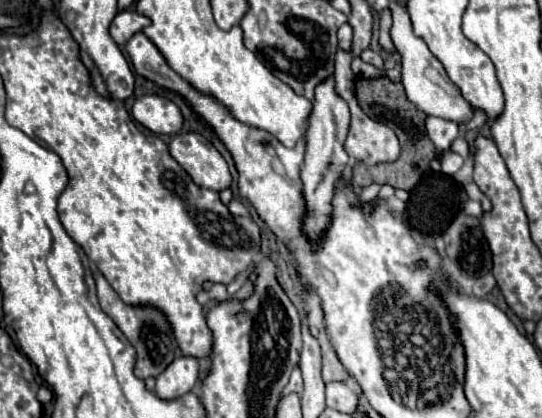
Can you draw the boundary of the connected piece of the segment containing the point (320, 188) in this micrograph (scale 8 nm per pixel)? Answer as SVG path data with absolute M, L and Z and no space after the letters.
M329 75L325 81L321 81L315 89L315 99L311 101L311 119L309 119L309 131L307 131L307 155L305 163L301 167L301 179L303 179L303 195L307 201L307 217L305 217L305 233L311 241L315 241L321 231L329 225L329 213L331 213L331 197L335 191L335 181L343 175L347 167L347 153L345 153L345 139L349 131L349 107L345 99L335 89L335 77Z

